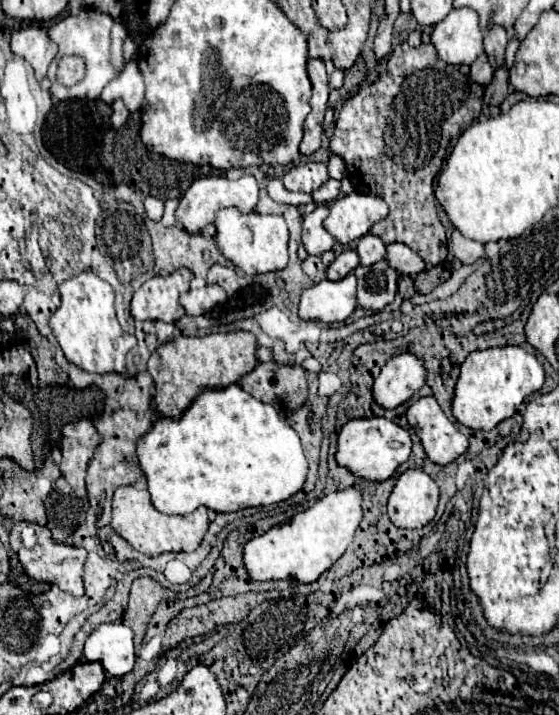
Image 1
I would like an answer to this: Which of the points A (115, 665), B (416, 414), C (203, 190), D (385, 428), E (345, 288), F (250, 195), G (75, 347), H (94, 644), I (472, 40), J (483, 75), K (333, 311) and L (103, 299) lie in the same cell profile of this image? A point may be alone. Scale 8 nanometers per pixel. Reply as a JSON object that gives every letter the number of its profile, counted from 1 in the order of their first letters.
{"A":1,"B":2,"C":3,"D":4,"E":5,"F":3,"G":6,"H":1,"I":7,"J":8,"K":5,"L":6}

